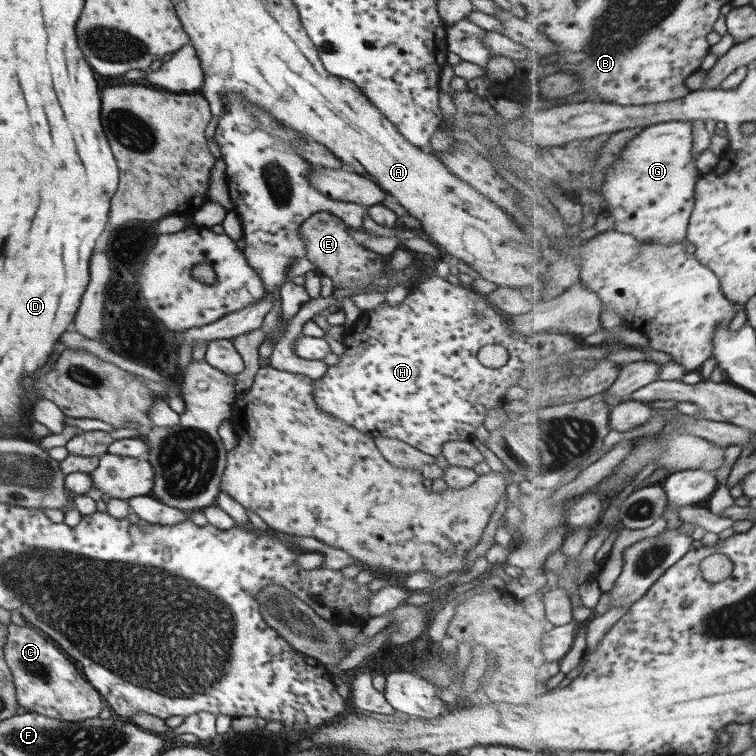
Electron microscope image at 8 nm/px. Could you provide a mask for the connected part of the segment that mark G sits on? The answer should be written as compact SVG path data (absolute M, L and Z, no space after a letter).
M693 121L662 122L646 127L638 136L629 140L622 155L608 167L606 183L602 194L607 201L607 209L617 218L615 230L633 234L645 241L662 241L666 244L688 239L688 233L697 207L697 186L702 170L695 156L696 134Z

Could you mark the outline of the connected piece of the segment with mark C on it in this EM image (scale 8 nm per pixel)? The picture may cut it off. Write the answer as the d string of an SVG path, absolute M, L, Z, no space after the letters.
M10 623L3 653L13 674L18 704L27 712L66 722L96 718L102 712L103 696L82 676L78 665L33 626Z

